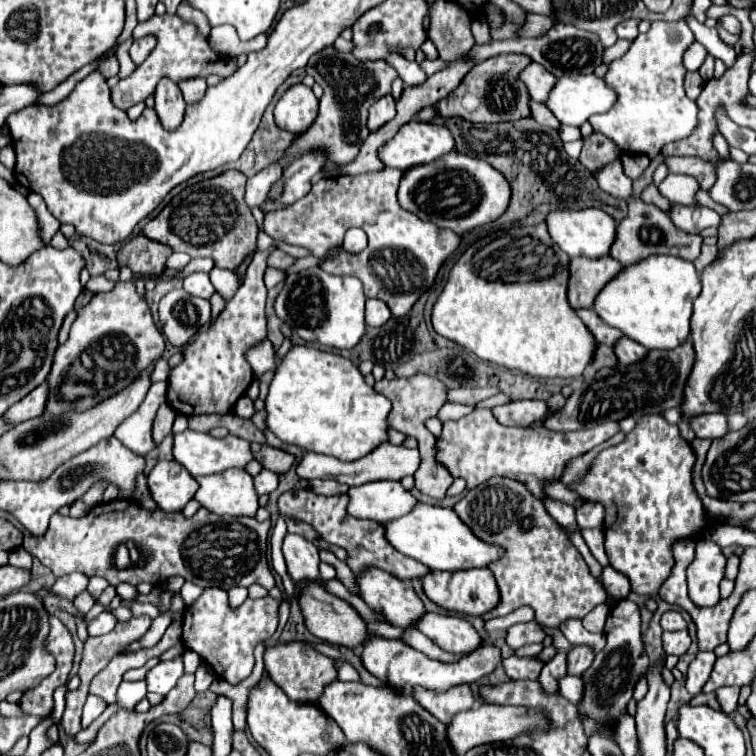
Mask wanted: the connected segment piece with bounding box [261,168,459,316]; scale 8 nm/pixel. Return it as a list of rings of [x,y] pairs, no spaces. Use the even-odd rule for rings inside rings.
[[[383,168],[357,176],[323,178],[299,202],[267,212],[261,230],[273,240],[307,248],[321,260],[319,266],[329,274],[359,278],[367,298],[379,298],[389,306],[393,316],[405,316],[433,284],[445,258],[459,246],[459,236],[431,222],[423,222],[399,206],[397,188],[401,176],[401,170]],[[353,226],[365,230],[369,246],[357,254],[339,248],[331,258],[331,236],[343,236]]]

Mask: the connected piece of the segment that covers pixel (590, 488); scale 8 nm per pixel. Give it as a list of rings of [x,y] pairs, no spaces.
[[[651,414],[639,418],[633,432],[627,434],[627,438],[613,448],[603,450],[595,466],[589,470],[587,478],[577,486],[571,484],[575,492],[583,500],[601,502],[605,506],[607,518],[605,518],[605,550],[611,560],[611,566],[625,574],[631,580],[631,590],[641,596],[657,596],[661,584],[667,580],[673,556],[671,556],[671,544],[679,538],[693,538],[693,534],[701,534],[713,520],[709,520],[703,512],[703,504],[697,498],[693,484],[691,484],[691,470],[695,464],[695,454],[691,446],[681,438],[677,426],[667,424],[667,420],[661,414]]]

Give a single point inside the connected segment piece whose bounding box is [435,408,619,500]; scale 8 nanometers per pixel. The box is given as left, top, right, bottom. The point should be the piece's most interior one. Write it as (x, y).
(475, 447)

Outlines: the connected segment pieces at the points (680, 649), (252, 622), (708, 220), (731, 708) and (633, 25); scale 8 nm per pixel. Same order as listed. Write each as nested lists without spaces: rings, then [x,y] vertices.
[[[687,630],[681,632],[663,632],[663,650],[665,654],[673,654],[677,658],[681,658],[691,646],[691,638],[687,634]]]
[[[207,588],[201,598],[185,610],[181,640],[185,648],[197,652],[211,666],[215,676],[225,678],[229,684],[237,684],[245,680],[255,666],[253,650],[257,642],[267,640],[275,634],[279,626],[279,604],[281,600],[275,600],[271,596],[259,600],[247,598],[237,610],[231,610],[227,604],[227,594],[223,590]]]
[[[675,204],[669,212],[673,224],[685,232],[699,234],[705,228],[719,228],[721,226],[721,216],[714,210],[701,206],[679,206]]]
[[[727,686],[727,688],[717,690],[717,700],[719,700],[721,710],[725,714],[731,714],[737,710],[737,698],[739,698],[739,688],[735,688],[735,686]]]
[[[625,20],[625,22],[621,22],[617,28],[615,28],[615,32],[617,32],[617,36],[619,38],[625,38],[625,40],[633,40],[635,36],[637,36],[637,20]]]

